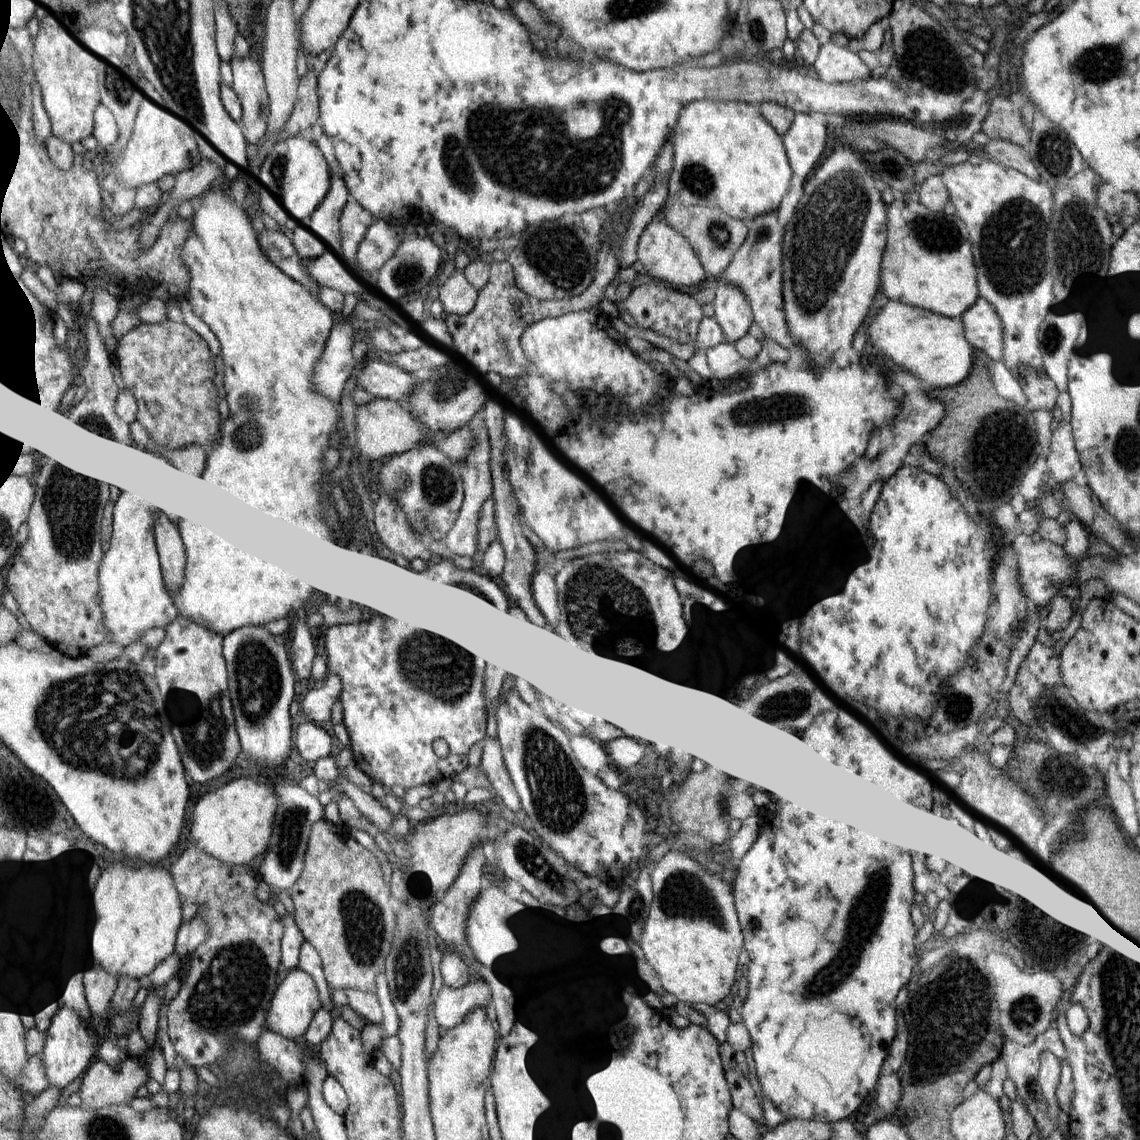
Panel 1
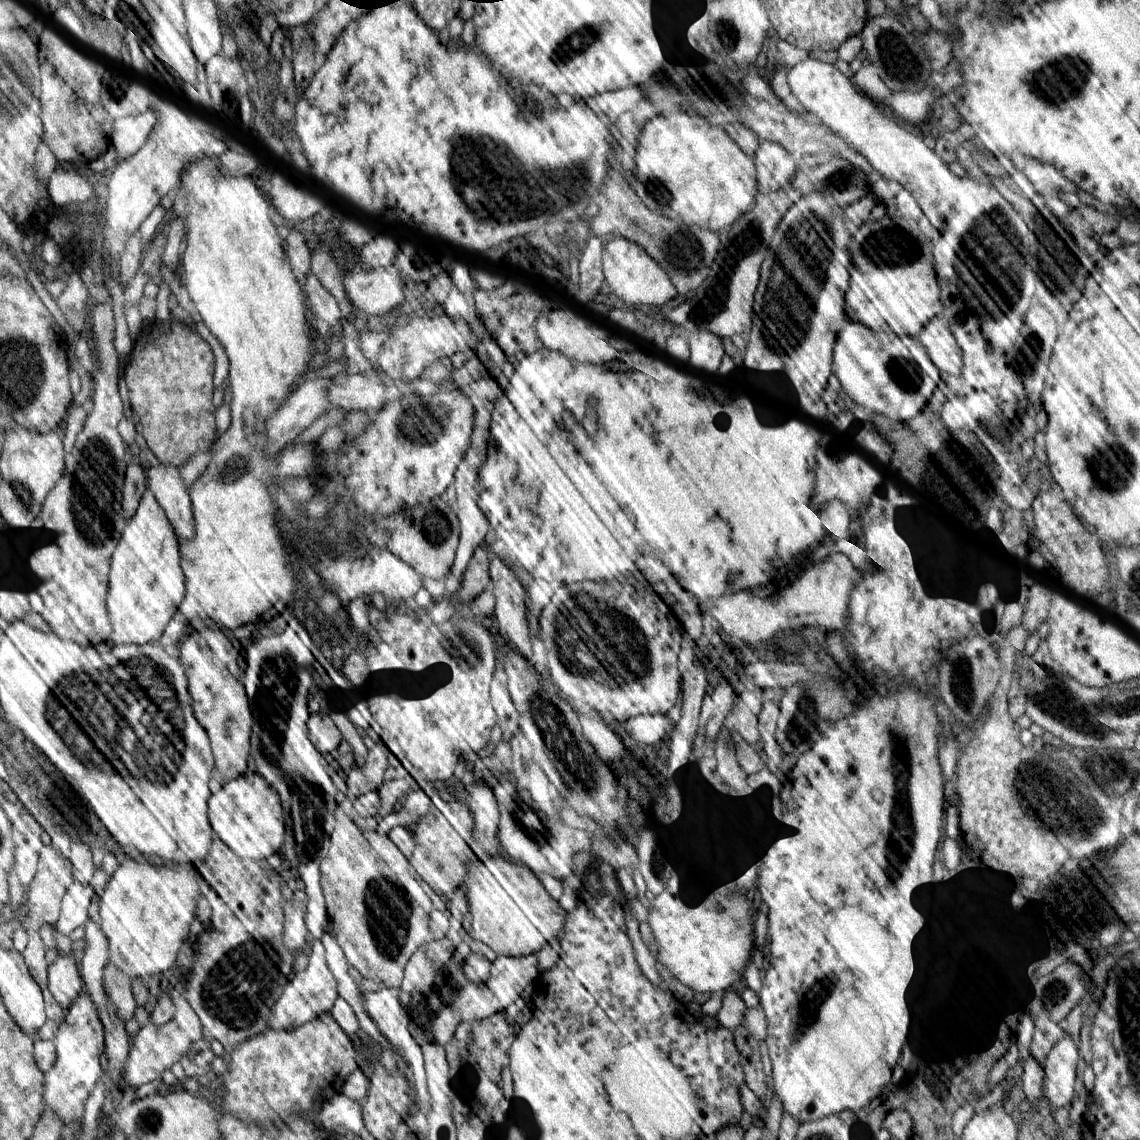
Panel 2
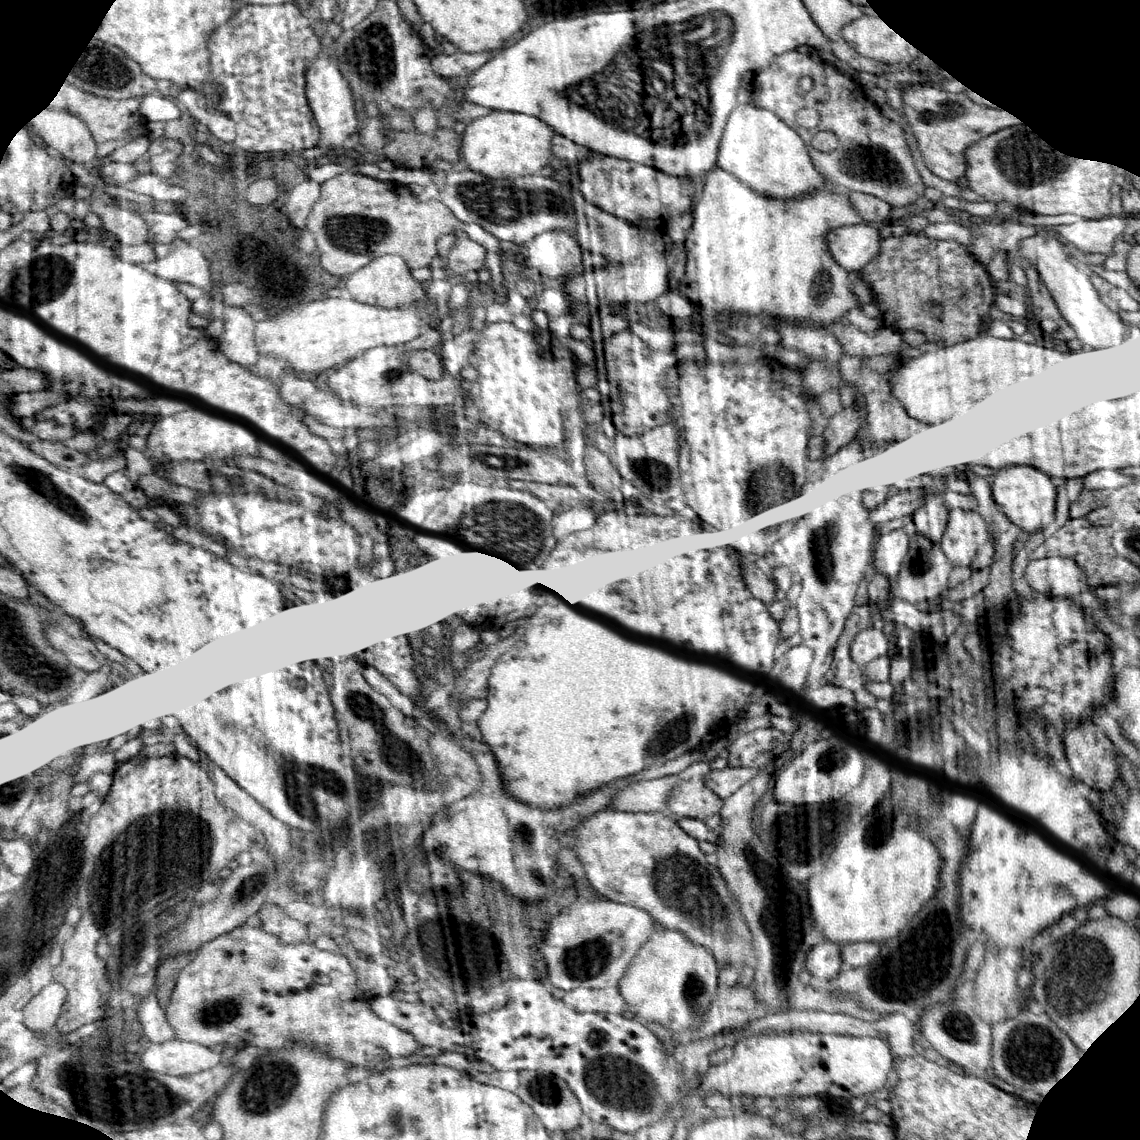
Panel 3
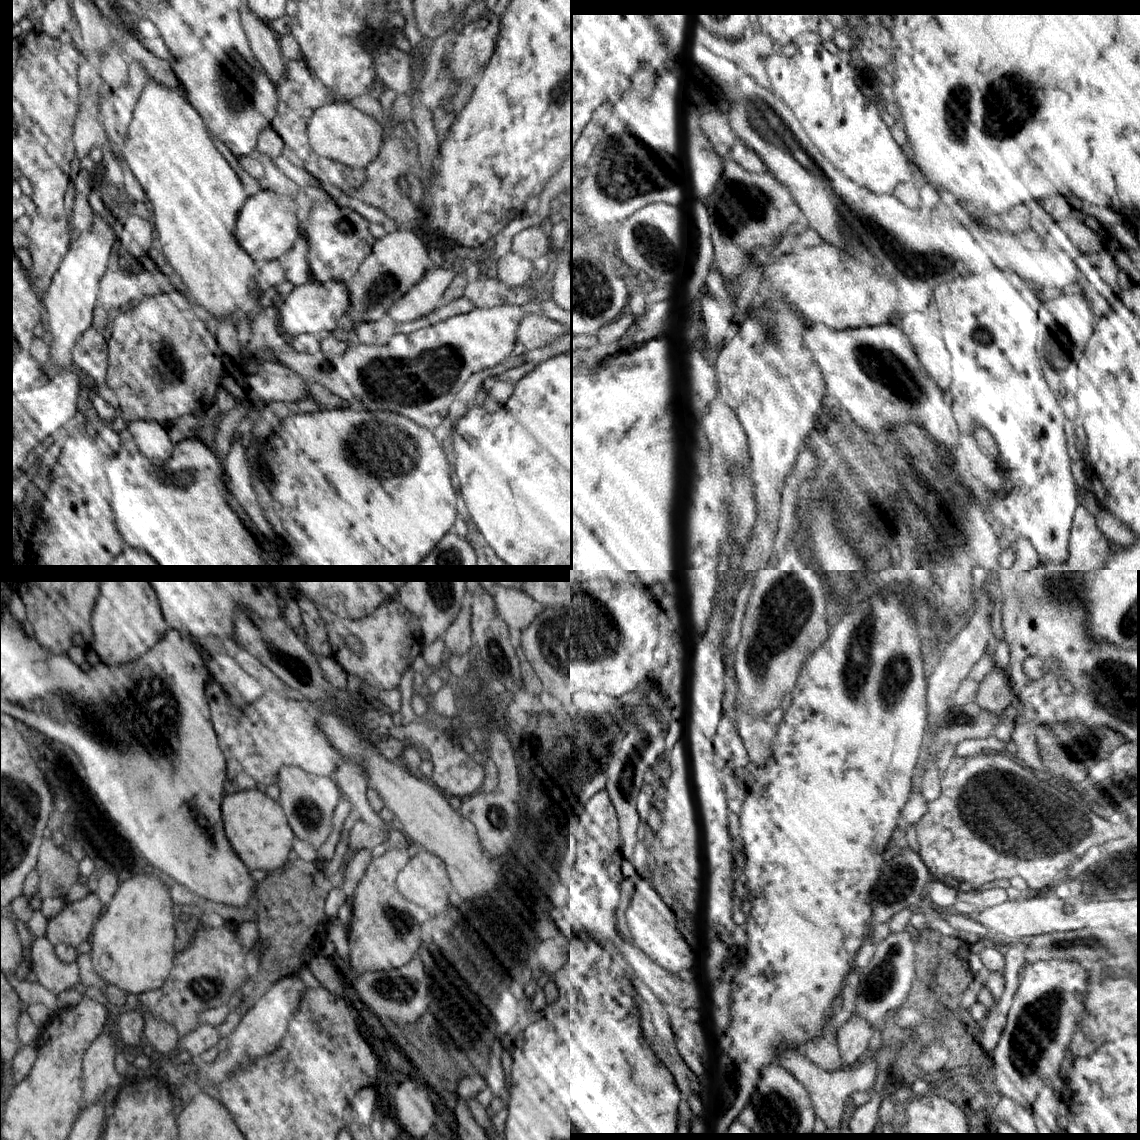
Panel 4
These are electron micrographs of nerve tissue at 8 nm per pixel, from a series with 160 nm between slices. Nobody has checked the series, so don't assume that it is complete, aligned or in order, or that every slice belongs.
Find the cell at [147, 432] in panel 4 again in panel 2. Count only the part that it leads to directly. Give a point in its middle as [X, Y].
[165, 482]

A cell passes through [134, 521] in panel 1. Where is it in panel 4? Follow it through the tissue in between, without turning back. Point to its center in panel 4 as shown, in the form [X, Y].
[130, 617]

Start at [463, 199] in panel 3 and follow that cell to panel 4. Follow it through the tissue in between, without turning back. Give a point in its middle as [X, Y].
[309, 800]

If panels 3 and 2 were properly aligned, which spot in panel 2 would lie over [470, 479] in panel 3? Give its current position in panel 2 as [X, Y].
[555, 687]

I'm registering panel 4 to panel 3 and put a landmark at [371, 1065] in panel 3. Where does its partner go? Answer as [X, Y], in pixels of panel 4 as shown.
[1112, 554]

